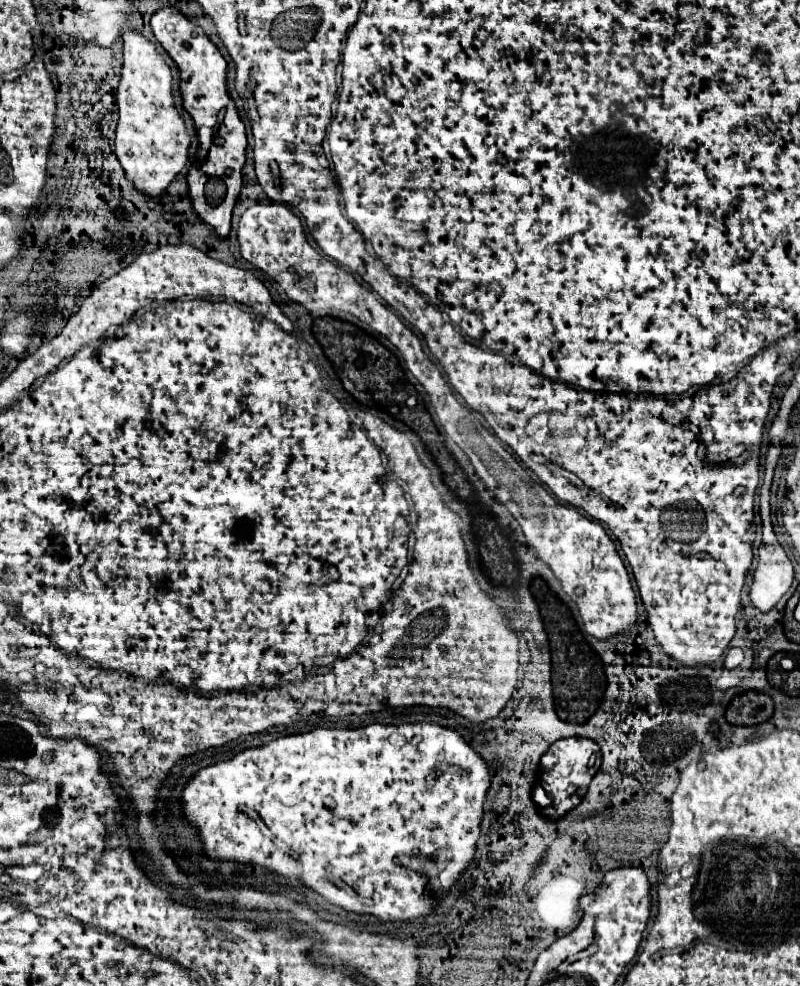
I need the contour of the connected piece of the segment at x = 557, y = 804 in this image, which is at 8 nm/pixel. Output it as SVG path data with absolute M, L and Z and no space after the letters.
M566 737L558 739L550 745L550 749L540 759L540 773L538 783L544 787L546 795L552 801L552 807L544 807L542 813L546 817L562 817L570 809L574 809L586 795L586 789L590 785L590 779L598 773L602 763L602 751L600 745L586 737Z

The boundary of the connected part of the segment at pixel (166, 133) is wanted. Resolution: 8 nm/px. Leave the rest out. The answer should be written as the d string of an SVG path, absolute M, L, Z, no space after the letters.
M130 29L124 39L124 65L118 97L118 127L116 127L116 157L134 187L146 195L160 195L170 181L190 161L190 135L172 97L172 71L164 57L156 51L142 31Z

